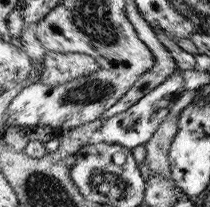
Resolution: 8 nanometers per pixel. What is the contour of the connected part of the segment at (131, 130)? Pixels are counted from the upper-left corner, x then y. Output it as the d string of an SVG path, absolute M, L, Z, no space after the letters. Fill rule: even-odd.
M177 68L175 73L167 80L147 93L130 109L126 109L114 117L107 119L100 126L99 134L101 134L101 142L119 144L130 150L137 148L137 146L143 146L153 137L160 123L169 114L169 109L173 108L173 105L183 90L183 76L179 68Z

